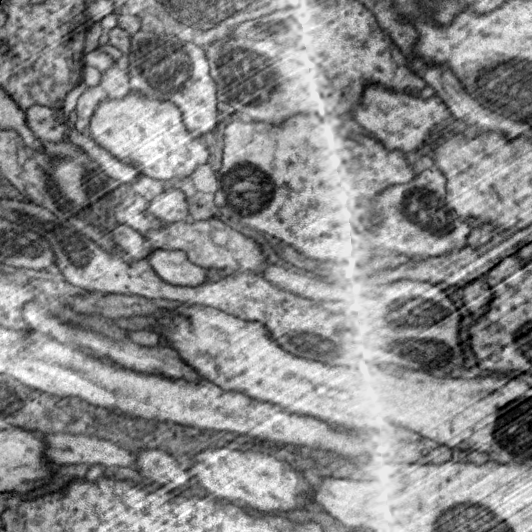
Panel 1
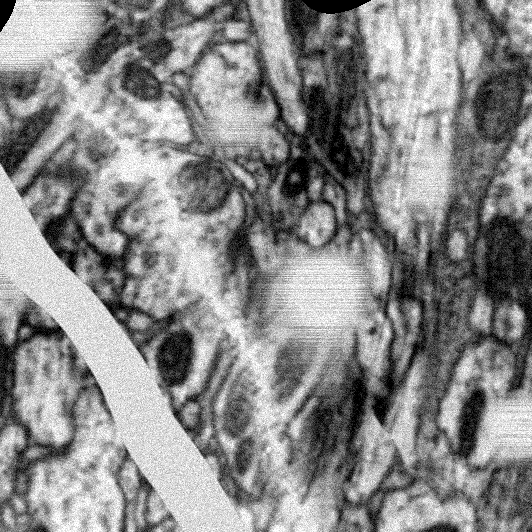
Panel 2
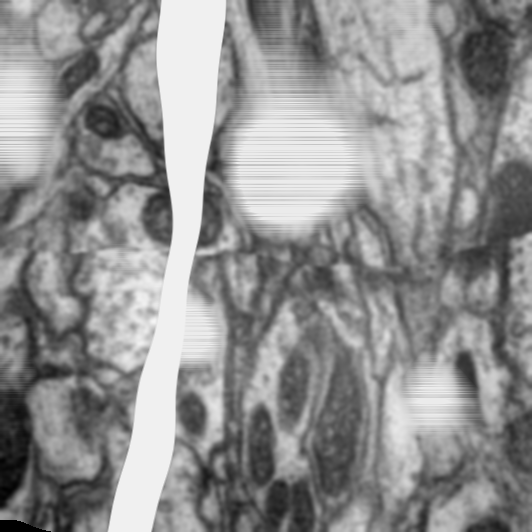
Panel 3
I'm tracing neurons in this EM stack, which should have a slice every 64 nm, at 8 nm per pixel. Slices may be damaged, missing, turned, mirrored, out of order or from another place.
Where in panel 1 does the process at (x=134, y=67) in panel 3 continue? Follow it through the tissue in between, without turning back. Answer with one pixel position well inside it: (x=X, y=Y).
(x=147, y=132)

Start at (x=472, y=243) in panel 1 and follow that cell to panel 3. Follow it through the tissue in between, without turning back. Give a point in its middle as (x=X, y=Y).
(x=220, y=459)

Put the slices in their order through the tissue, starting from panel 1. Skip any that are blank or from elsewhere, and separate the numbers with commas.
1, 2, 3

